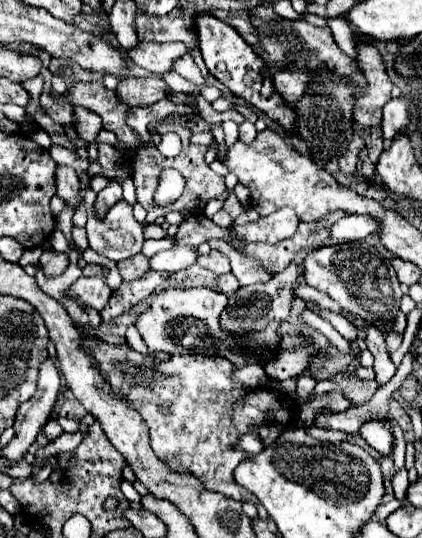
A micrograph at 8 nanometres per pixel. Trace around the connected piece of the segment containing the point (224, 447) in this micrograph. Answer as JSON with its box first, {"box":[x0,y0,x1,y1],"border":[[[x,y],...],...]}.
{"box":[77,325,295,503],"border":[[[77,325],[77,329],[83,333],[81,339],[83,349],[87,349],[95,369],[105,377],[113,393],[119,393],[145,419],[151,435],[151,449],[155,451],[157,457],[161,457],[177,473],[191,473],[209,491],[223,493],[225,497],[231,497],[241,503],[257,503],[257,497],[253,497],[245,487],[233,481],[233,469],[249,457],[249,453],[237,447],[237,443],[245,433],[257,433],[259,427],[265,423],[289,425],[295,417],[291,403],[279,399],[275,391],[267,391],[261,387],[247,387],[241,381],[233,379],[235,367],[227,359],[209,357],[209,355],[171,355],[167,361],[161,361],[153,353],[143,355],[133,351],[127,343],[109,345],[103,339],[91,337],[83,331],[81,325]]]}

